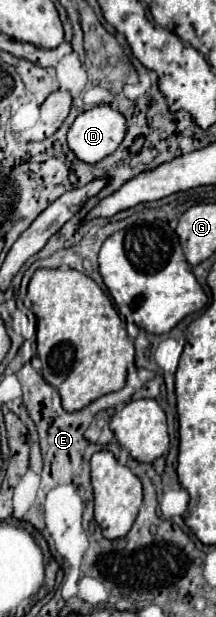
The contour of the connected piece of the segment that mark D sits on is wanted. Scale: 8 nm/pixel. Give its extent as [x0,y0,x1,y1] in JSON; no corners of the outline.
[68,105,126,163]

